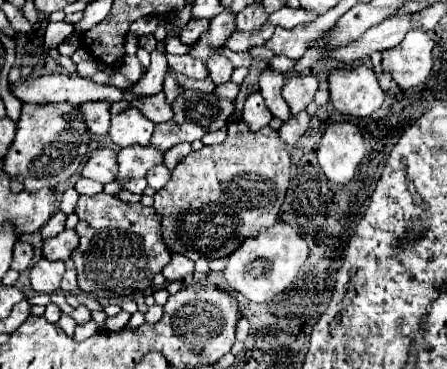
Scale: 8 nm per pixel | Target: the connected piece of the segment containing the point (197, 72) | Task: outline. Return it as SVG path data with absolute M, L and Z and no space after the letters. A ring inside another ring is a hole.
M168 53L168 65L176 73L182 73L182 75L192 77L192 79L206 79L208 77L206 65L198 59L194 59L192 55L170 55Z

